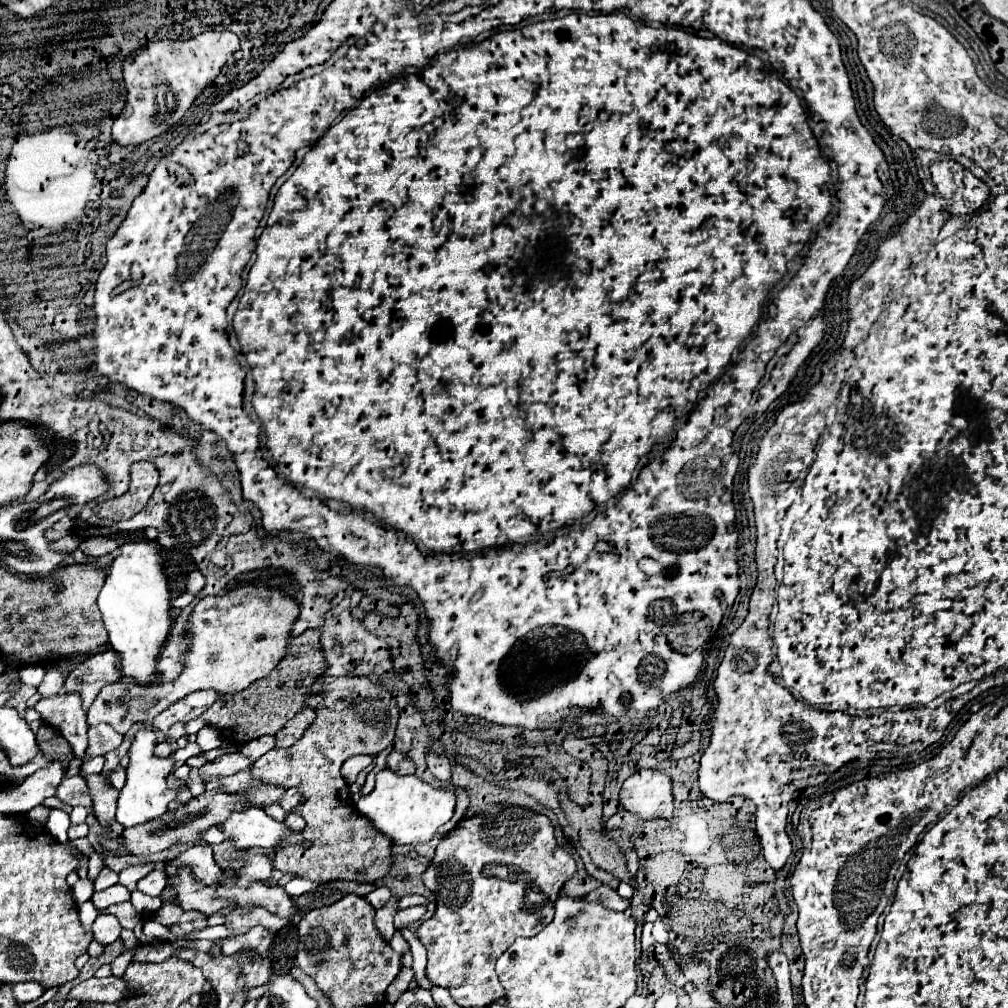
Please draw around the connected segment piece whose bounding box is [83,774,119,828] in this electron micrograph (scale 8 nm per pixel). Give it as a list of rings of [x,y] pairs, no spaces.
[[[83,774],[83,778],[89,786],[89,796],[93,798],[95,816],[99,818],[99,824],[103,828],[107,828],[109,822],[115,818],[115,804],[117,804],[119,792],[115,788],[111,788],[101,778],[101,774]]]

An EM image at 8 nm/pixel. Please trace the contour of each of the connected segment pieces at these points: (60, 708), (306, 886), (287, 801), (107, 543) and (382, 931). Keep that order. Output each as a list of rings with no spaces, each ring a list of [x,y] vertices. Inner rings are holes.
[[[61,692],[57,696],[39,700],[35,704],[35,710],[71,744],[75,758],[83,758],[87,750],[89,726],[87,712],[81,706],[81,696],[77,692]]]
[[[295,878],[295,880],[291,880],[291,882],[285,886],[285,890],[287,890],[291,896],[301,896],[301,894],[305,894],[305,892],[309,892],[309,890],[315,890],[319,884],[323,884],[323,882],[311,882],[311,880]]]
[[[289,788],[289,790],[287,790],[287,794],[285,794],[285,796],[283,796],[283,800],[281,800],[281,806],[289,812],[289,810],[293,810],[293,808],[301,806],[303,802],[305,802],[303,792],[301,792],[299,788]]]
[[[95,536],[95,538],[87,538],[79,544],[79,548],[83,550],[83,554],[87,558],[97,558],[103,554],[111,554],[117,550],[117,542],[111,538],[103,538],[103,536]]]
[[[391,898],[383,908],[377,910],[375,914],[375,928],[379,932],[379,936],[385,942],[391,942],[393,934],[395,934],[395,926],[393,926],[393,916],[397,912],[397,898]]]

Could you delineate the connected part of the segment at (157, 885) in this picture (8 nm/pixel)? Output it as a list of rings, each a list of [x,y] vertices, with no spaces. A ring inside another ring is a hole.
[[[157,866],[153,872],[149,872],[145,878],[139,880],[137,890],[141,890],[143,894],[149,894],[149,896],[161,896],[161,892],[167,886],[167,880],[165,878],[167,878],[165,870]]]

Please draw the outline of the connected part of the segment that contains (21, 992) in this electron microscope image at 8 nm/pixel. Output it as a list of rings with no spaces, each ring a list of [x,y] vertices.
[[[19,982],[19,984],[13,984],[13,992],[15,992],[19,1002],[33,1002],[39,996],[43,996],[45,990],[47,988],[43,984],[39,984],[39,982]]]

